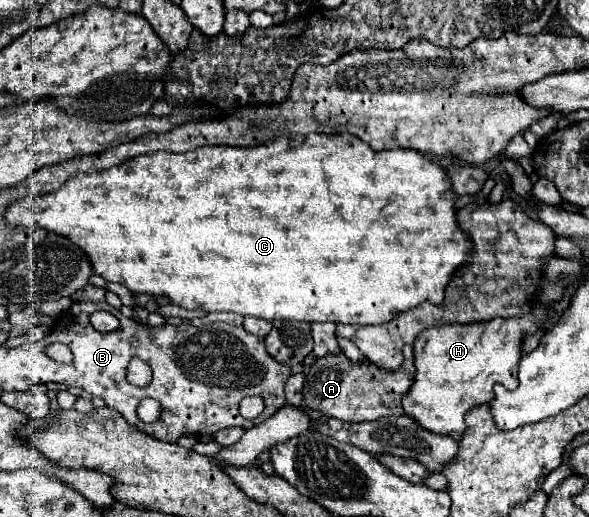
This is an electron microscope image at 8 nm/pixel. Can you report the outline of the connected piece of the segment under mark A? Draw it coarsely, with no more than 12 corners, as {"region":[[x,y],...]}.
{"region":[[411,345],[397,371],[327,353],[303,405],[349,423],[403,415]]}

